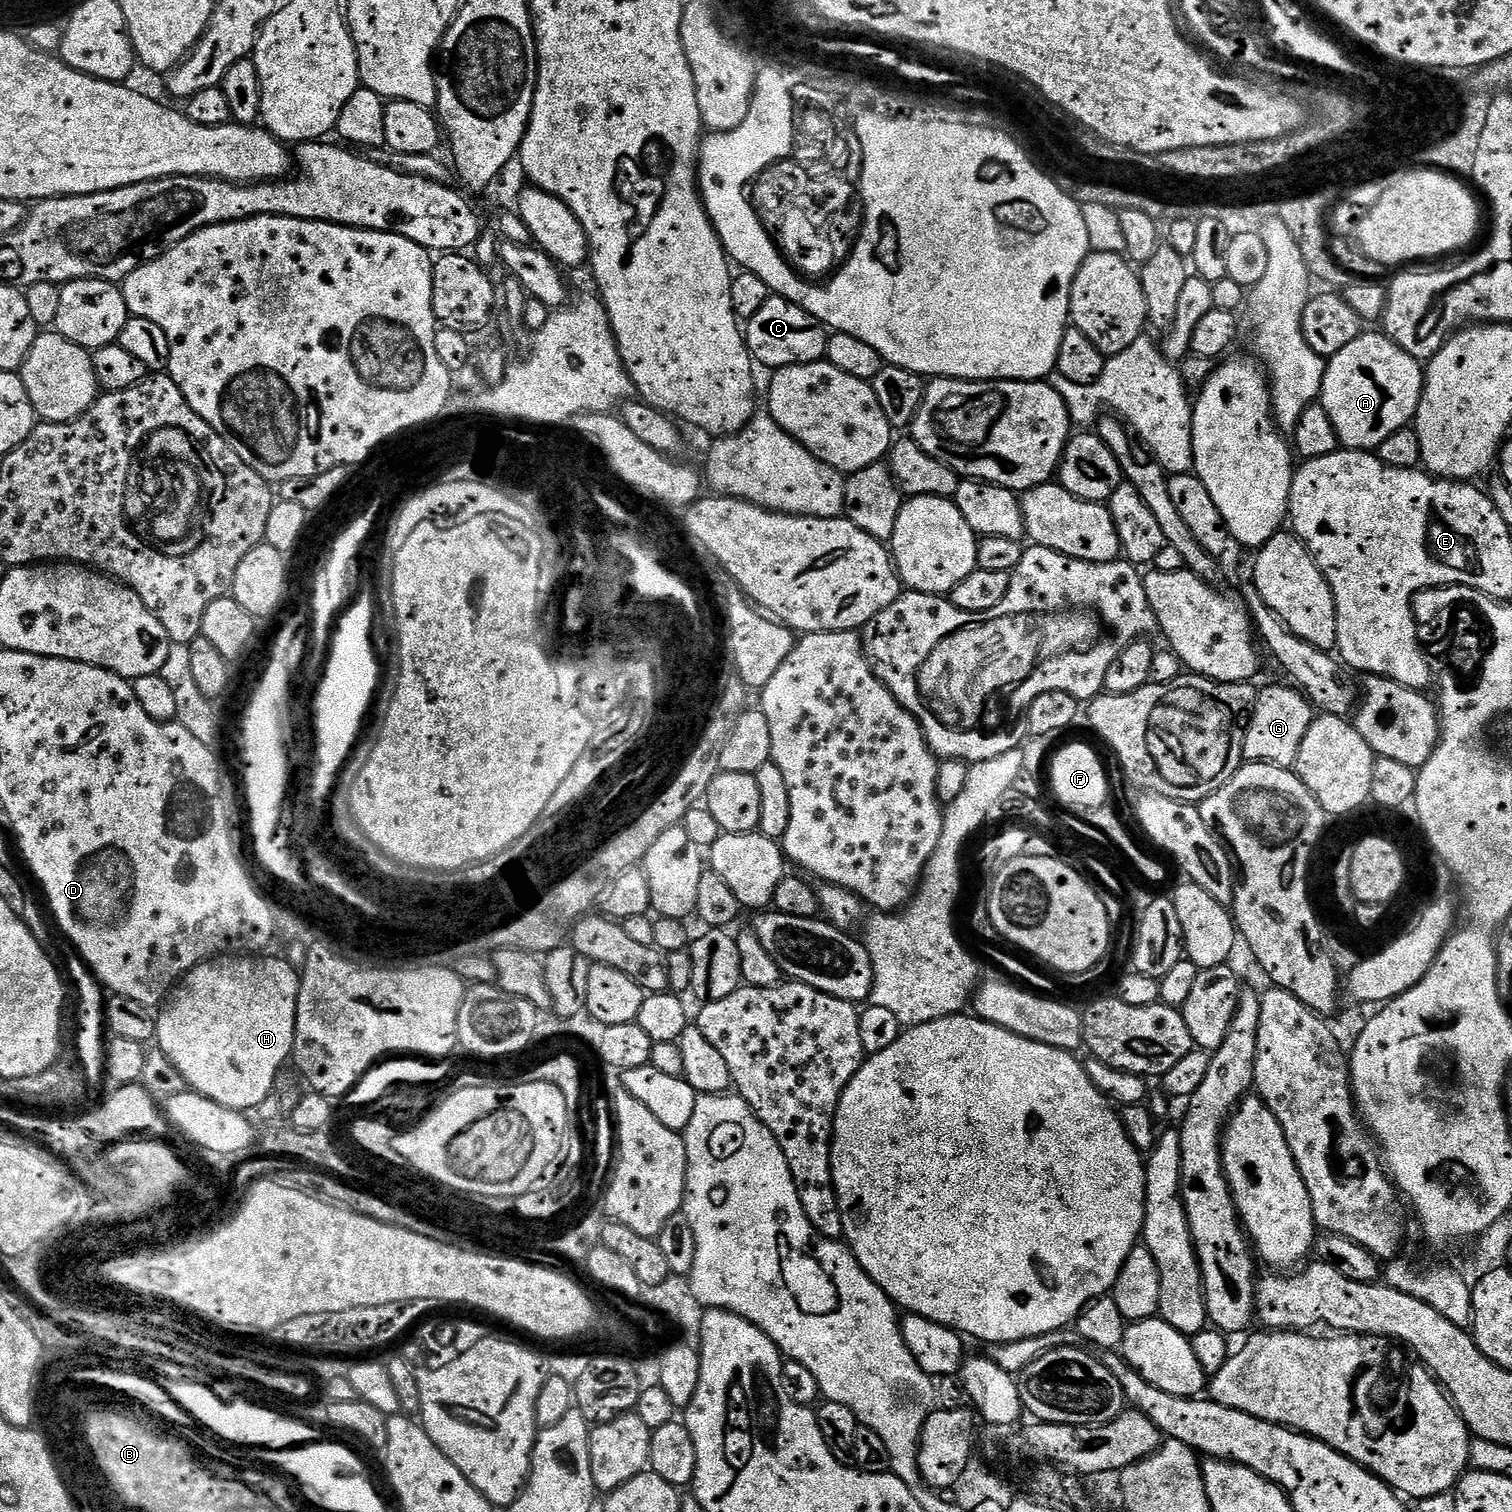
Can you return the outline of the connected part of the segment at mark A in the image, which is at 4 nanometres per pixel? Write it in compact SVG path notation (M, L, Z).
M1361 331L1350 346L1342 346L1338 354L1327 361L1324 369L1324 381L1320 387L1319 403L1323 404L1326 414L1336 431L1336 439L1348 450L1374 450L1390 434L1399 428L1409 427L1413 423L1420 394L1424 389L1424 368L1421 361L1415 360L1406 350L1402 350L1383 331Z

